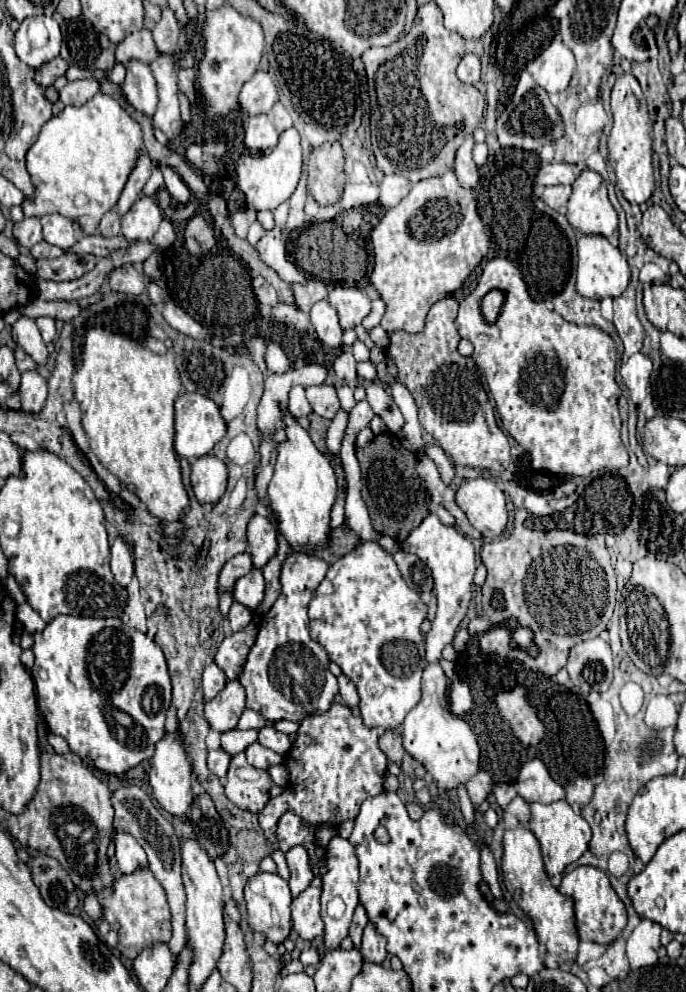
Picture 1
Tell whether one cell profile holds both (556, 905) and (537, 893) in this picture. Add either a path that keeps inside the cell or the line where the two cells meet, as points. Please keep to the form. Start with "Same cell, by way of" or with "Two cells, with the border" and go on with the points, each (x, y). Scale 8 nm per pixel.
Same cell, by way of (556, 903)

